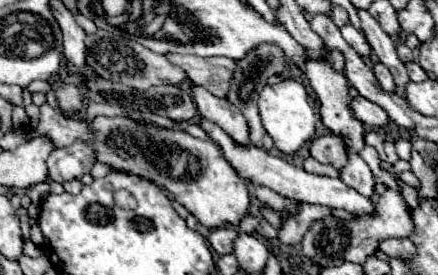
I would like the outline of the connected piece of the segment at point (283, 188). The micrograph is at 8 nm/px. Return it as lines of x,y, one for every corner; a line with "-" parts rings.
198,115
198,125
204,129
204,133
218,145
218,149
222,151
224,159
230,163
230,167
248,183
252,185
264,185
272,191
276,191
278,195
282,197
288,197
288,199
294,199
294,201
300,201
300,203
314,203
314,205
326,205
330,209
346,209
348,213
352,215
370,215
374,211
374,203
372,199
366,199
362,197
360,193
356,193
352,187
344,185
340,179
332,179
332,177
318,177
318,175
312,175
312,173
306,173
304,169
300,167
294,167
290,165
288,161
280,159
280,157
272,157
268,155
262,147
256,147
252,143
248,145
240,145
236,143
228,133
224,133
216,123
208,121
206,117

